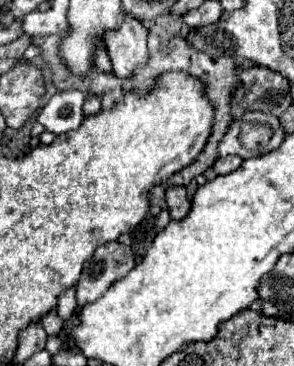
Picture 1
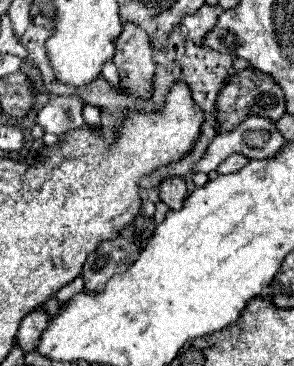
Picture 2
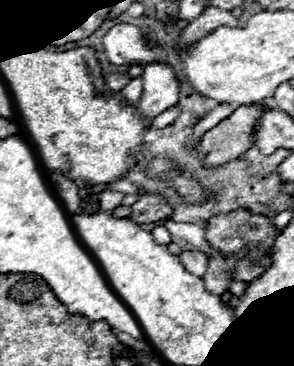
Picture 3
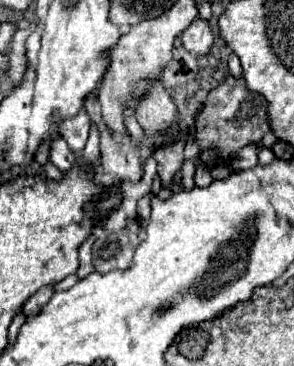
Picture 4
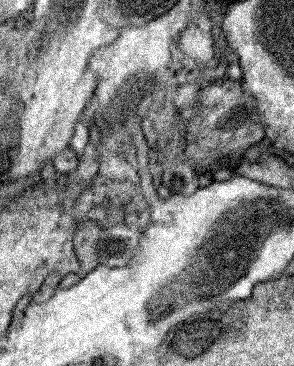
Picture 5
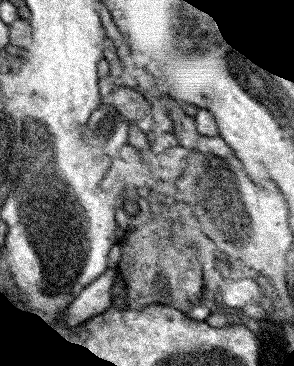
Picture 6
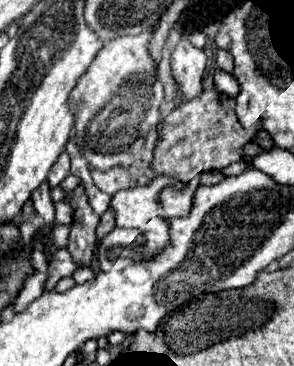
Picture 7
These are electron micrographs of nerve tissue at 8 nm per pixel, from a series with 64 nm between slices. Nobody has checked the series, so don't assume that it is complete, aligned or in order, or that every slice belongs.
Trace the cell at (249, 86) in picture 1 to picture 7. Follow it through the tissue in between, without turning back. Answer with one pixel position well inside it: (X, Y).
(197, 142)

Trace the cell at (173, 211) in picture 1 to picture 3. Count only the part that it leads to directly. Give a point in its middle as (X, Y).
(151, 207)

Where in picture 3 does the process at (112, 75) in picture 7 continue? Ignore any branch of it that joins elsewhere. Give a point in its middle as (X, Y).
(277, 131)

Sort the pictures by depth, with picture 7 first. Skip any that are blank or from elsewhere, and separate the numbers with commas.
7, 6, 5, 4, 3, 2, 1

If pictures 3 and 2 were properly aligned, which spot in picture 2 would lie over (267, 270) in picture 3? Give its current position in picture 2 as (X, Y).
(276, 98)

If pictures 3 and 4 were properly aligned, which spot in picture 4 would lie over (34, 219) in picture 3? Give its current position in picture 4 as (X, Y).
(132, 315)

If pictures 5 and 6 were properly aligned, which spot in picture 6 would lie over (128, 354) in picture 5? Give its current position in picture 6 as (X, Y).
(8, 82)

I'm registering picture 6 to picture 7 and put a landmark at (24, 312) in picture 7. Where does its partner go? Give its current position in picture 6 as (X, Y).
(100, 21)

